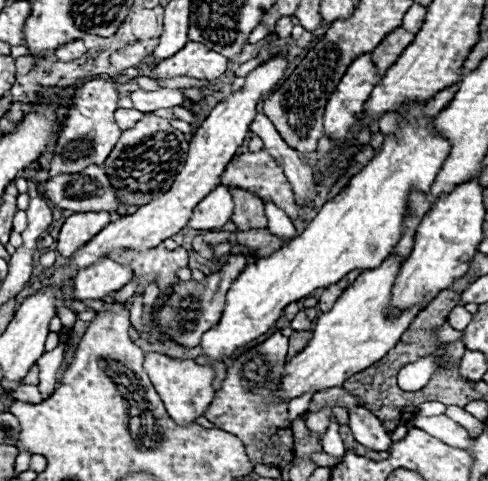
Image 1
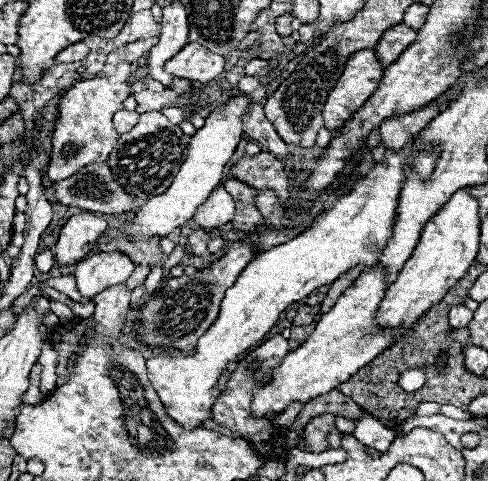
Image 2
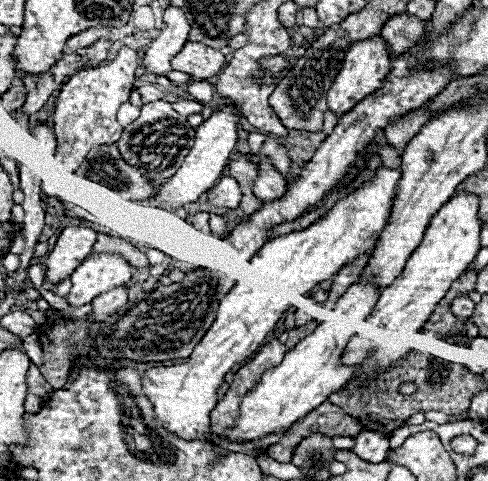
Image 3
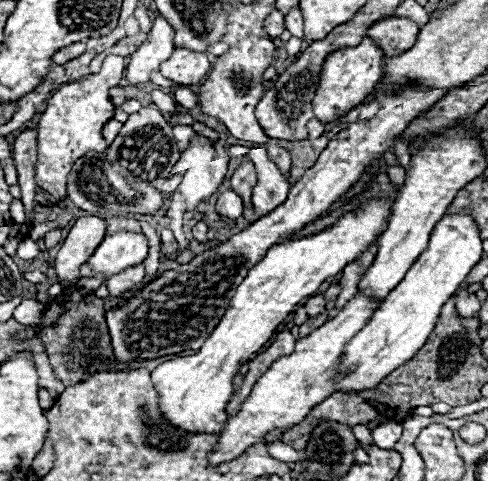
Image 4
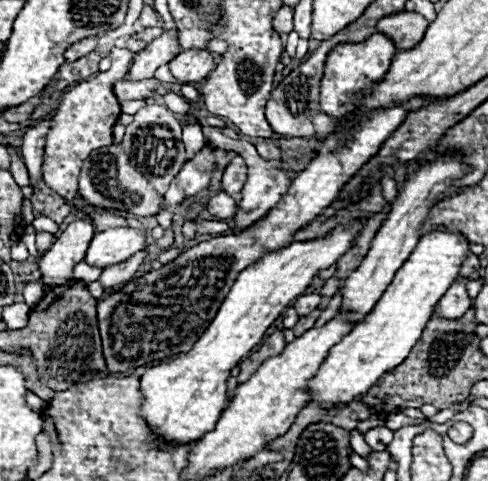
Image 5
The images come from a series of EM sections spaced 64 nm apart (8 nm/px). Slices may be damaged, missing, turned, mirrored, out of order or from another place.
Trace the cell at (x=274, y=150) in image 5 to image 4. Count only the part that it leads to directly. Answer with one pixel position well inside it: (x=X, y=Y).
(x=282, y=157)

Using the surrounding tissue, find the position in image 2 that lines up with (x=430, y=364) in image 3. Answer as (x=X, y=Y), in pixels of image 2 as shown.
(x=433, y=358)

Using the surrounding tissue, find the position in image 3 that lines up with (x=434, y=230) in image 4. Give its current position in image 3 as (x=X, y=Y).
(x=429, y=224)

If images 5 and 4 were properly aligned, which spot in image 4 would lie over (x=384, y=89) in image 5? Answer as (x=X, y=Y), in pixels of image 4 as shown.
(x=375, y=91)

